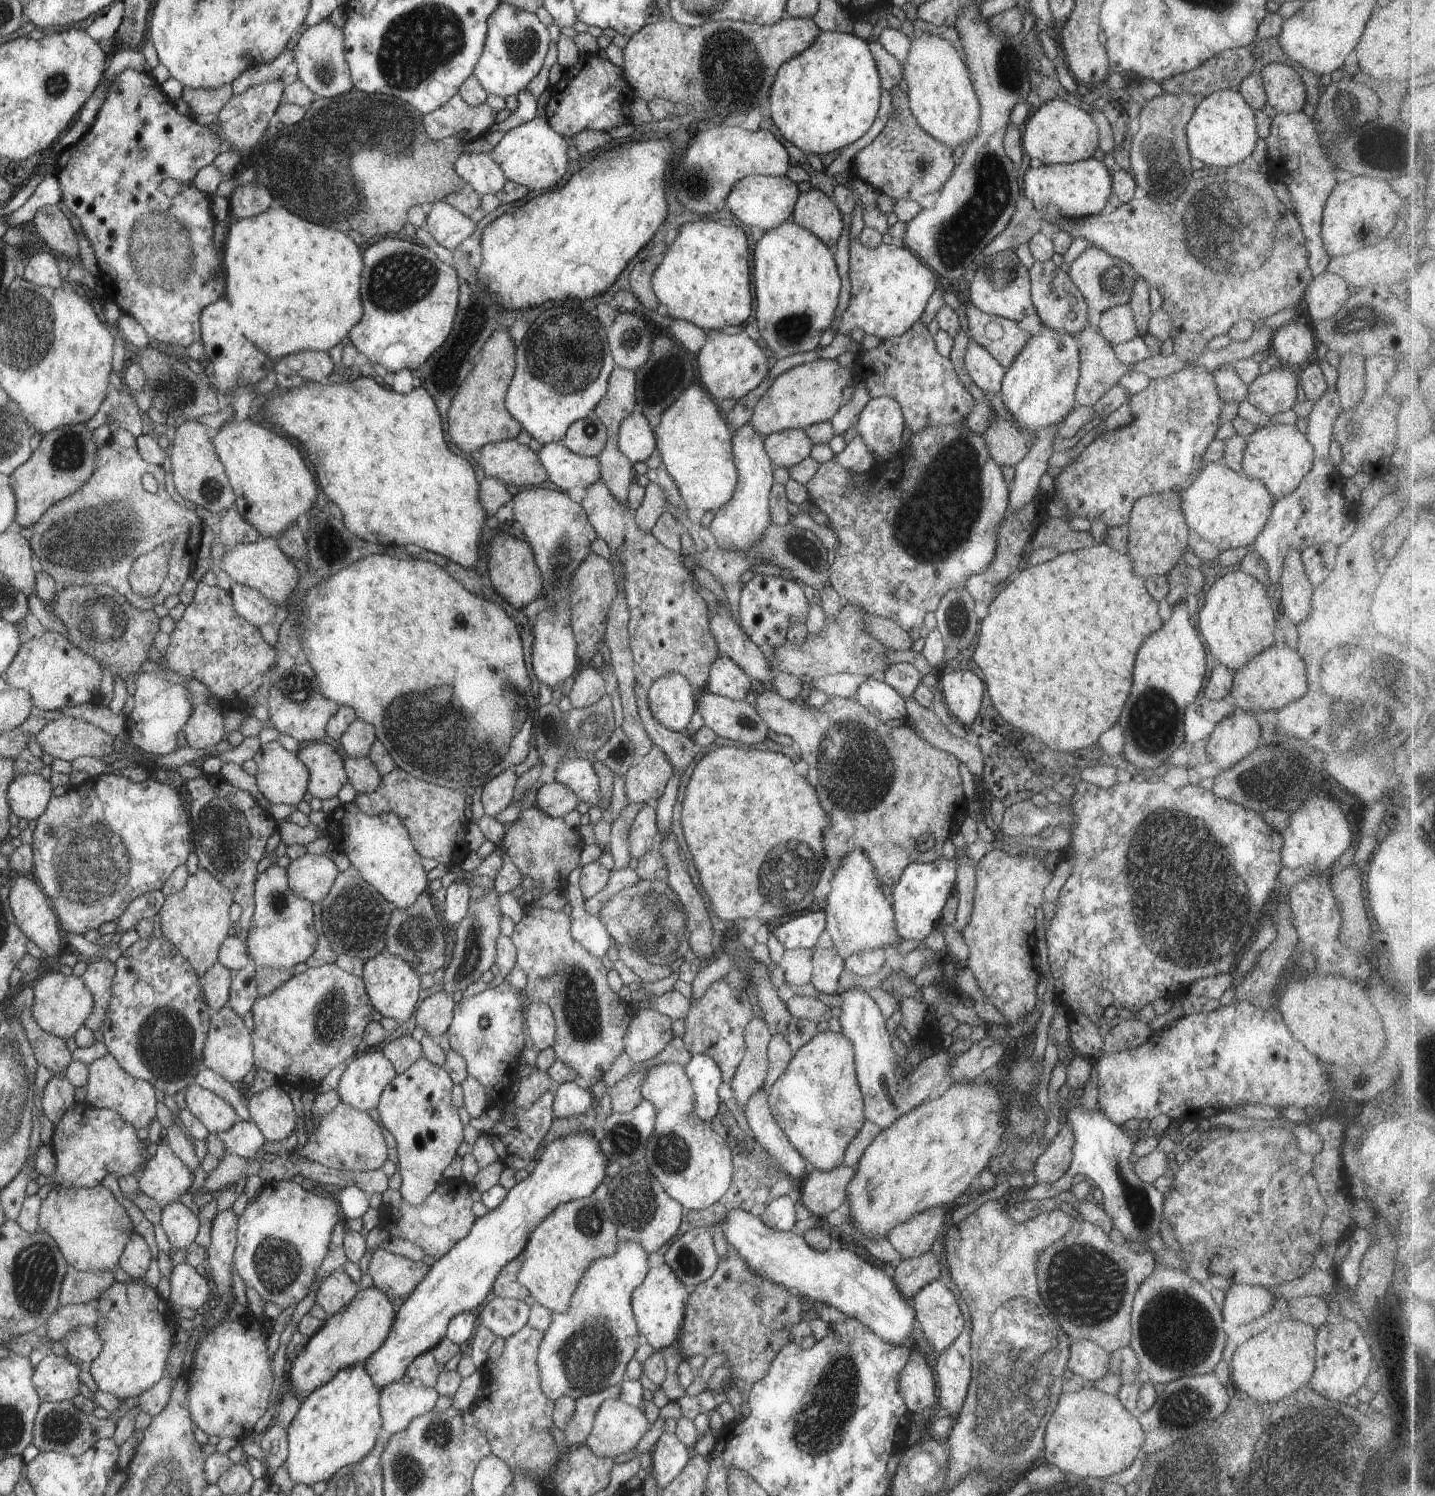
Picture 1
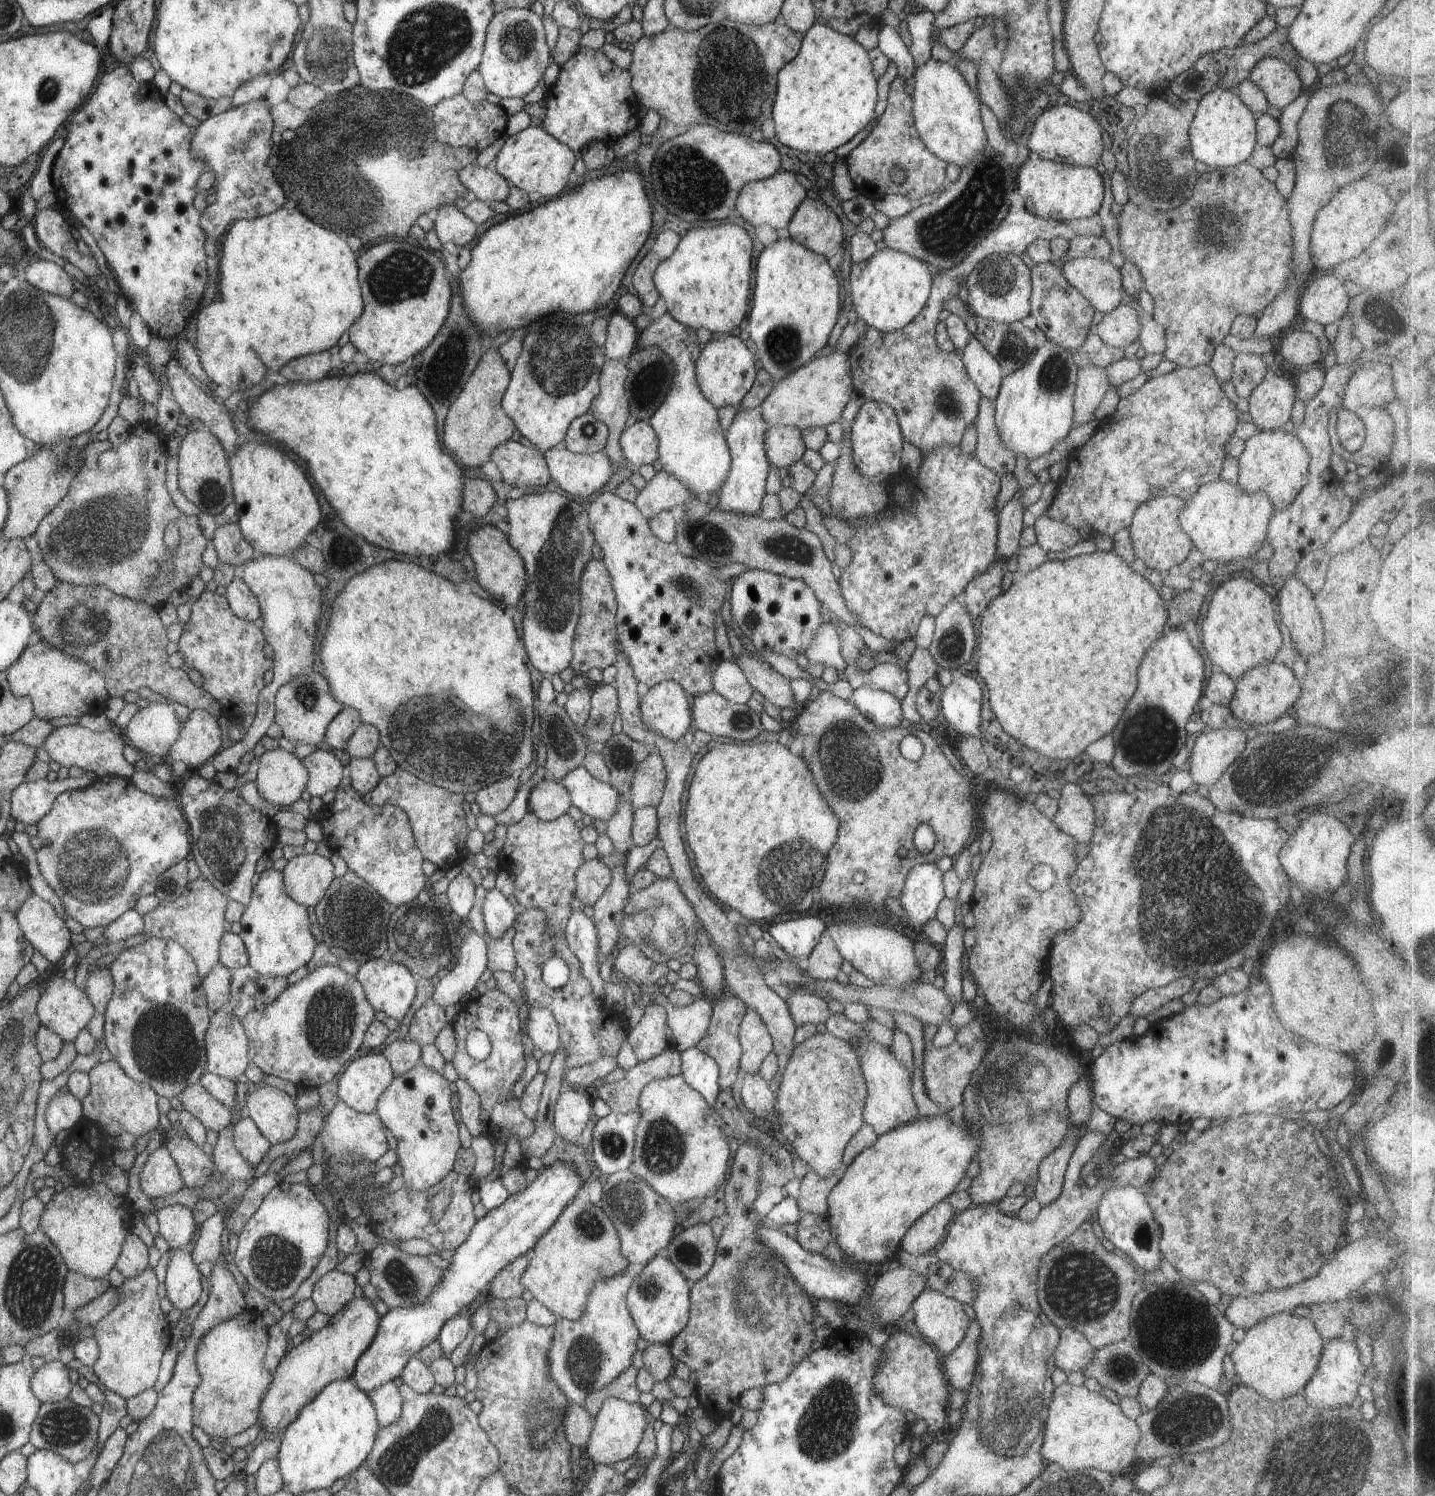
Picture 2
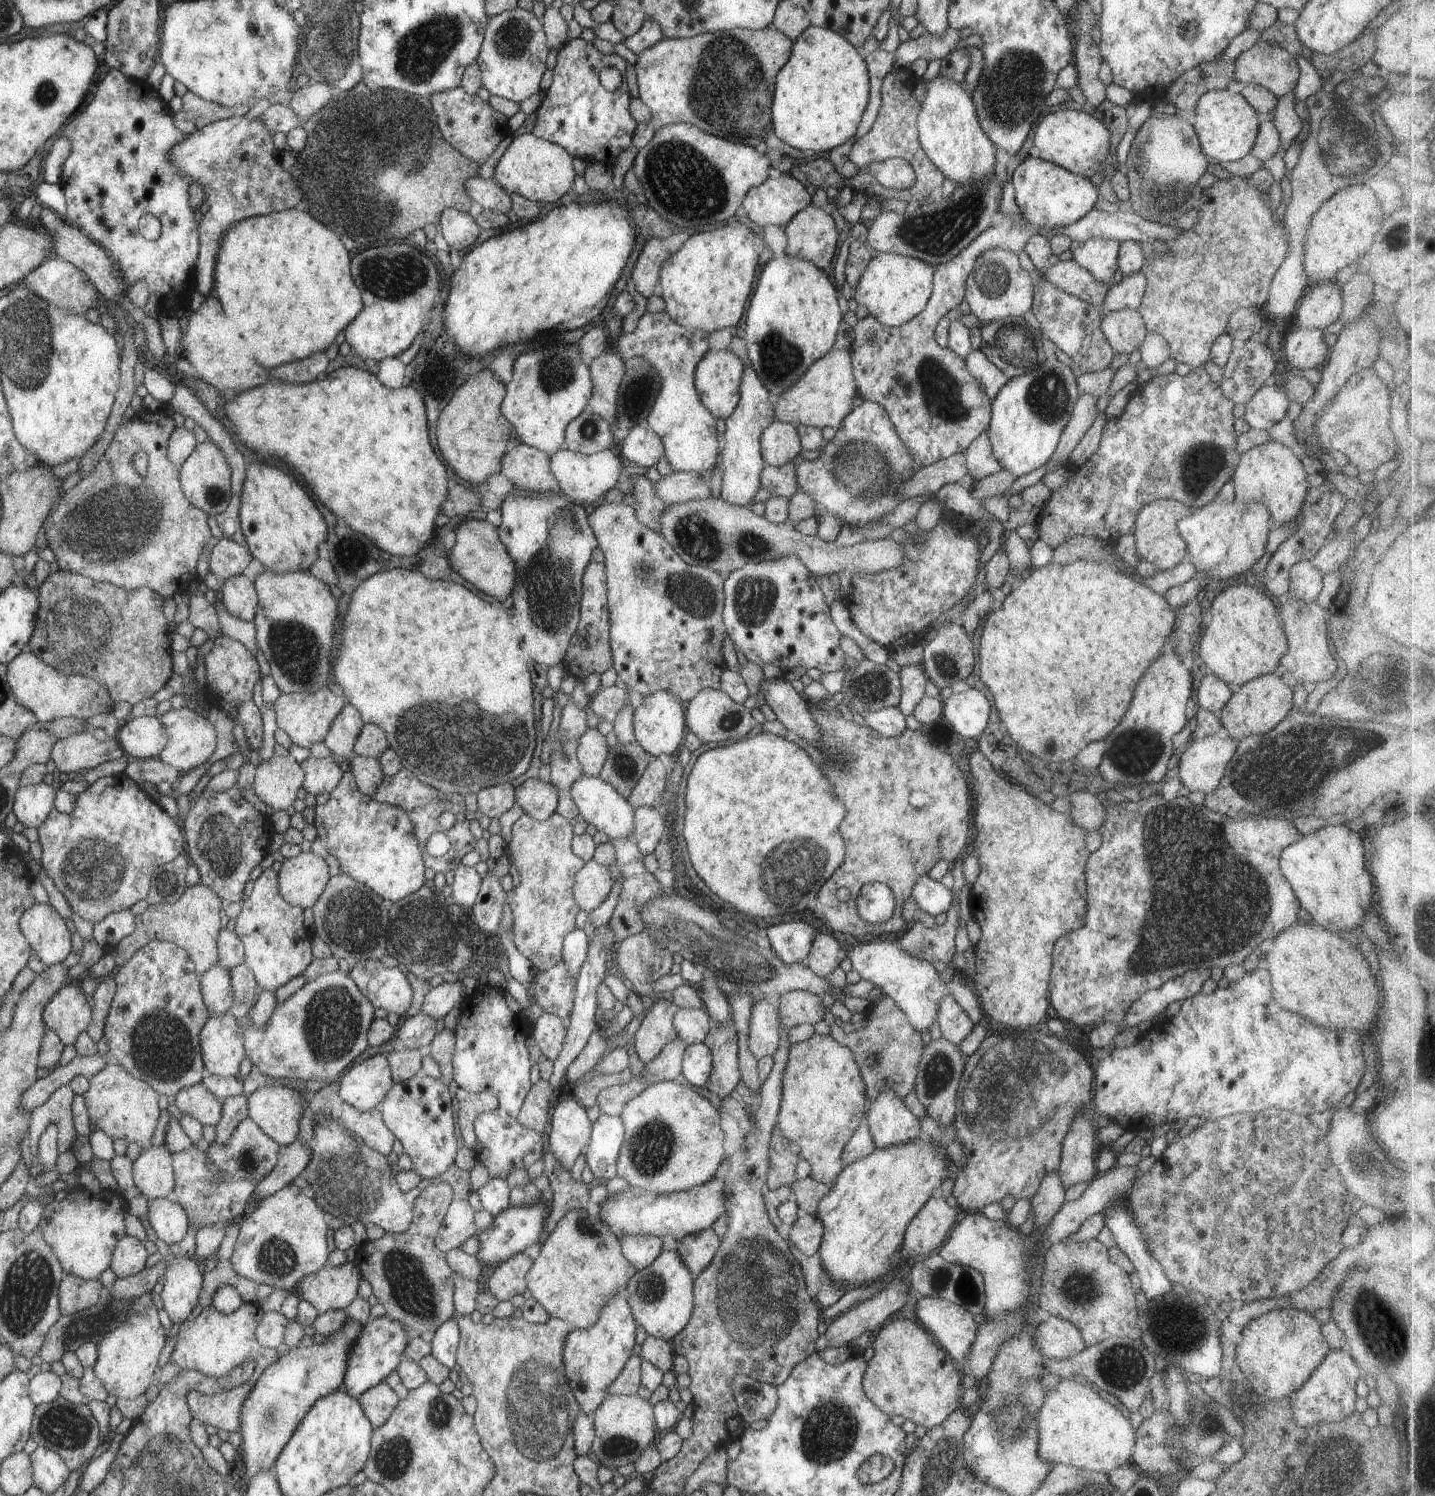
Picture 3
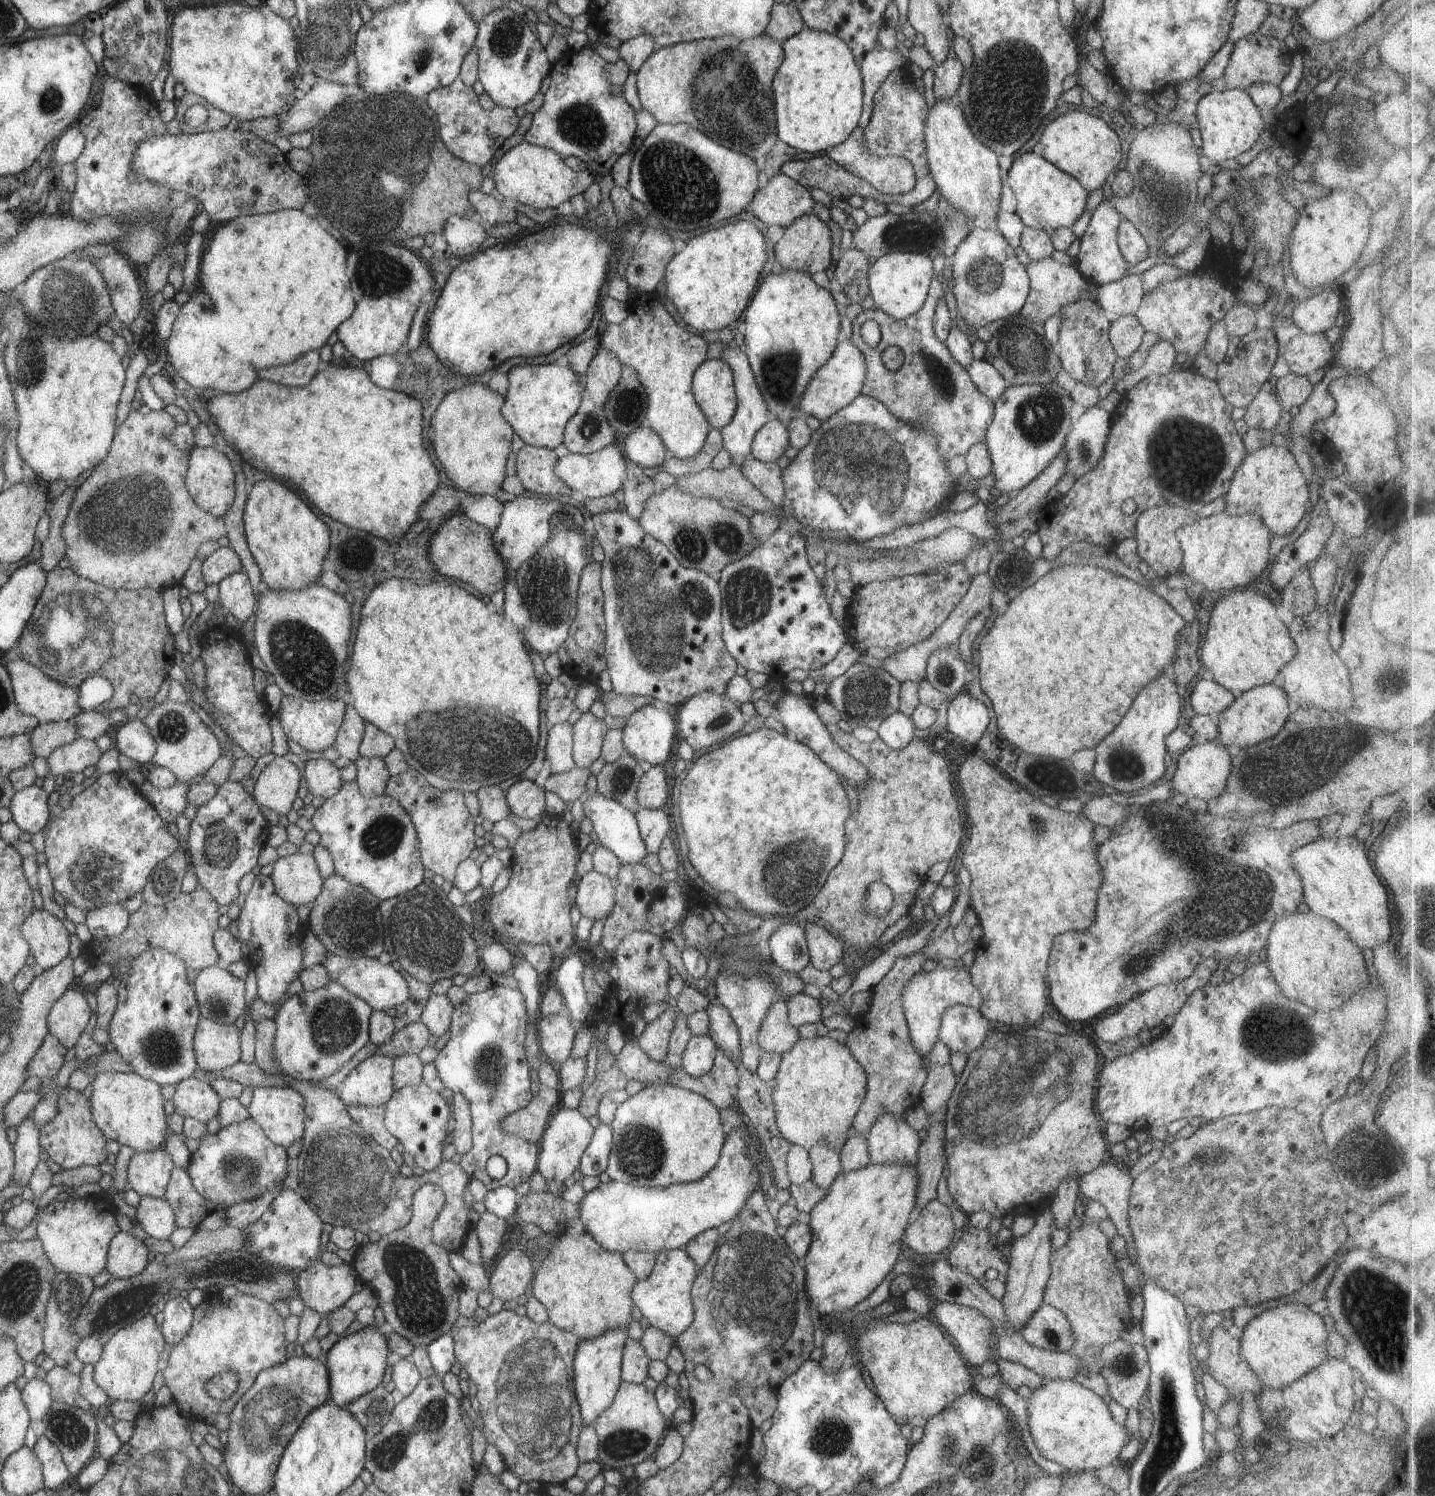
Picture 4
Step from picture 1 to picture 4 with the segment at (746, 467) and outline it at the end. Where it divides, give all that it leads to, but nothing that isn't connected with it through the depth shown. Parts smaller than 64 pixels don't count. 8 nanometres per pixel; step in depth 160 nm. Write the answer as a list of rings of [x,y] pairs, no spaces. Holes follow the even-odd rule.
[[[724,345],[721,359],[728,363],[728,366],[732,369],[735,395],[738,401],[730,424],[727,424],[721,430],[723,447],[731,454],[731,462],[736,463],[741,468],[745,458],[751,454],[751,444],[756,431],[760,430],[760,427],[771,419],[771,416],[757,385],[753,370],[750,368],[745,350],[741,347],[732,348],[730,345]]]

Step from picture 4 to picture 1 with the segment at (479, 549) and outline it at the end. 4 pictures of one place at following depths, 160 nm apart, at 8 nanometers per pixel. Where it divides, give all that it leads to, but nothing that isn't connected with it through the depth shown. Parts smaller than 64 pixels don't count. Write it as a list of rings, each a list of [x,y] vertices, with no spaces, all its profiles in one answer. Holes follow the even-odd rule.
[[[506,530],[498,532],[490,541],[488,548],[488,574],[495,592],[504,597],[508,604],[523,610],[527,604],[540,598],[543,590],[543,578],[539,565],[535,561],[534,551],[526,541],[509,535]]]

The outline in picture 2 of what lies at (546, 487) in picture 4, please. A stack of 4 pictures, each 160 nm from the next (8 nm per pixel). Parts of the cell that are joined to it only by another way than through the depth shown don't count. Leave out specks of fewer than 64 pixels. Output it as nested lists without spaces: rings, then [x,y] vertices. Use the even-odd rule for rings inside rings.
[[[508,441],[506,445],[500,445],[493,451],[493,462],[499,467],[503,475],[503,481],[512,487],[528,486],[528,488],[540,488],[550,482],[551,471],[547,466],[547,459],[544,452],[539,448],[524,446],[519,441]]]

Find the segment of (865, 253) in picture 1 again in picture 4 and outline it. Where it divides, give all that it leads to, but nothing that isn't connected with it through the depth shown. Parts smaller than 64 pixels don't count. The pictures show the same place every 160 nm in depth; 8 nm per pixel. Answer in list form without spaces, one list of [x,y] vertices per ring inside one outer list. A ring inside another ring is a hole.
[[[896,251],[871,262],[868,280],[870,295],[876,308],[897,319],[911,317],[926,300],[929,286],[935,278],[934,264],[926,253]]]

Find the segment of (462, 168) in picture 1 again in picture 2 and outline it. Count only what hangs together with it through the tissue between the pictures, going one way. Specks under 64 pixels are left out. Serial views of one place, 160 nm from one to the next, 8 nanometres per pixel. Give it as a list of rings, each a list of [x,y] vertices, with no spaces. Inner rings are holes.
[[[476,163],[469,164],[461,170],[460,179],[471,197],[488,204],[504,202],[511,189],[508,181],[492,165],[480,167]]]

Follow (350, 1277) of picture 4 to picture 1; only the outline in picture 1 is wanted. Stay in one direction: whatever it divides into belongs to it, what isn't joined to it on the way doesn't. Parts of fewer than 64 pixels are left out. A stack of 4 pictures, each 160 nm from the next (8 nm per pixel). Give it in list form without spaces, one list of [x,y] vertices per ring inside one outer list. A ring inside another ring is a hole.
[[[333,1271],[322,1280],[316,1292],[317,1302],[328,1316],[339,1313],[344,1307],[358,1296],[360,1288],[350,1280],[346,1272]]]

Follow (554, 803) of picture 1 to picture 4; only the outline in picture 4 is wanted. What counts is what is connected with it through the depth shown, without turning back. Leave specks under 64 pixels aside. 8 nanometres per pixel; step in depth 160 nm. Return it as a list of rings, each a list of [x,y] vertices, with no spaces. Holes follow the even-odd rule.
[[[524,779],[513,784],[506,792],[509,812],[520,818],[536,818],[545,812],[545,790],[535,782]]]

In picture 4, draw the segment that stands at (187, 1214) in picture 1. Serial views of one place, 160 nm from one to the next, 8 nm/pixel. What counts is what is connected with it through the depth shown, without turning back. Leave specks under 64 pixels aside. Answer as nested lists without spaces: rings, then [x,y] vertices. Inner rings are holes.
[[[141,1197],[134,1220],[155,1239],[168,1239],[177,1227],[174,1208],[164,1198]]]

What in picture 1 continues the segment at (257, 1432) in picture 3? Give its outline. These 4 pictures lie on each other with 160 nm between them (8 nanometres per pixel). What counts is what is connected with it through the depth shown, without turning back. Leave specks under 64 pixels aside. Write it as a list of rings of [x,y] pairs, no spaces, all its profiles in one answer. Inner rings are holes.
[[[374,1286],[360,1290],[348,1307],[330,1315],[324,1326],[309,1338],[304,1350],[290,1364],[290,1382],[285,1389],[291,1388],[303,1401],[310,1393],[330,1382],[340,1370],[366,1361],[384,1344],[395,1324],[397,1312],[394,1312],[392,1303],[388,1295]]]

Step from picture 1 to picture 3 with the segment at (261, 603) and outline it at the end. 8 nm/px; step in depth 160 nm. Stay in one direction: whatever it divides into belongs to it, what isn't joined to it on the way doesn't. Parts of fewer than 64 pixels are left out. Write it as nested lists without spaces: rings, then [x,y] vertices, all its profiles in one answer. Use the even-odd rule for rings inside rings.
[[[244,574],[223,581],[220,595],[225,609],[240,620],[253,622],[254,614],[259,610],[259,596],[254,587]]]

